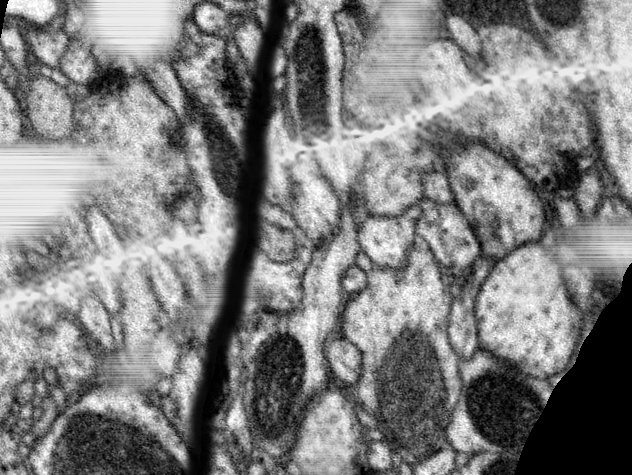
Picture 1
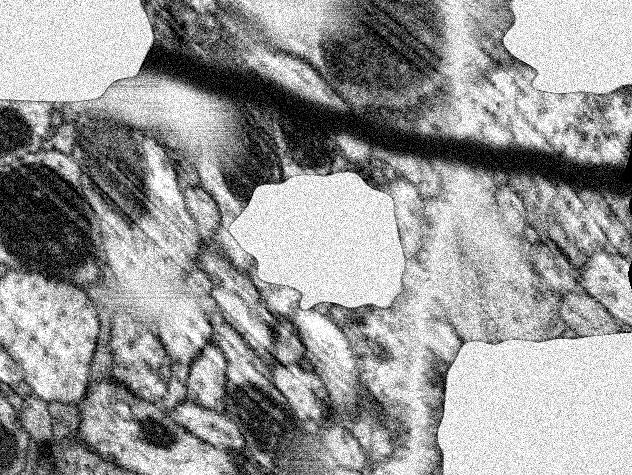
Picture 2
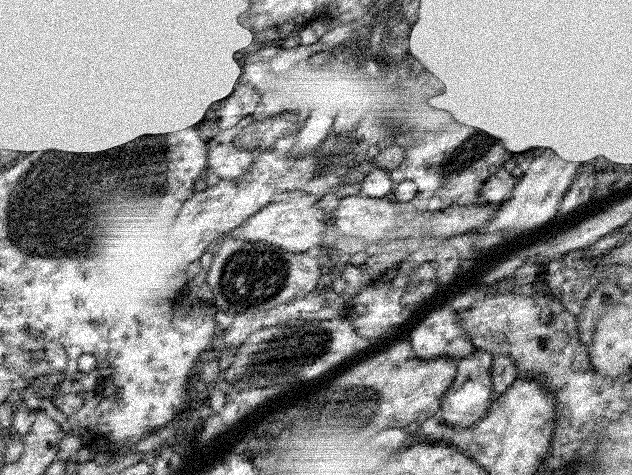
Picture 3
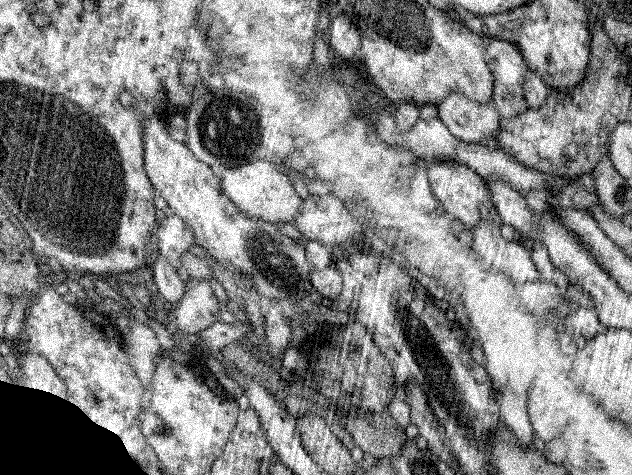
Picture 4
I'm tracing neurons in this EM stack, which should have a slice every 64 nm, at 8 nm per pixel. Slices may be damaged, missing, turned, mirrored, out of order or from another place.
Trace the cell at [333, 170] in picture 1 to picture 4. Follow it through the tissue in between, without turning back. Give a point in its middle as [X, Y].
[615, 307]

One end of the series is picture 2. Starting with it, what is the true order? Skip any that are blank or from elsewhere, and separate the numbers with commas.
2, 1, 3, 4

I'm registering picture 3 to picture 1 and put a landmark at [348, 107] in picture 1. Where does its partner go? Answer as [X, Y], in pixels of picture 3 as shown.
[551, 263]

